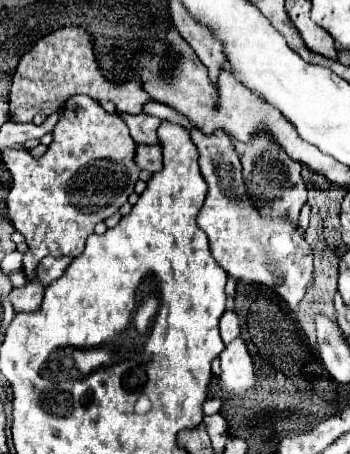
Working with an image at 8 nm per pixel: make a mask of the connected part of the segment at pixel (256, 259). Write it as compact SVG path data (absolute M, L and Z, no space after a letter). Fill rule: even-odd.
M192 127L190 139L198 149L198 165L200 165L204 181L208 183L208 195L200 209L198 225L208 235L212 257L224 269L224 273L228 277L236 279L236 283L264 285L264 287L272 289L274 293L278 293L288 303L288 307L296 307L302 301L306 287L312 279L312 249L304 241L304 235L298 231L296 223L292 223L290 219L270 219L270 217L264 217L258 213L254 201L248 197L248 189L242 179L242 165L240 165L238 153L236 153L230 137L222 129L206 135L198 127Z

